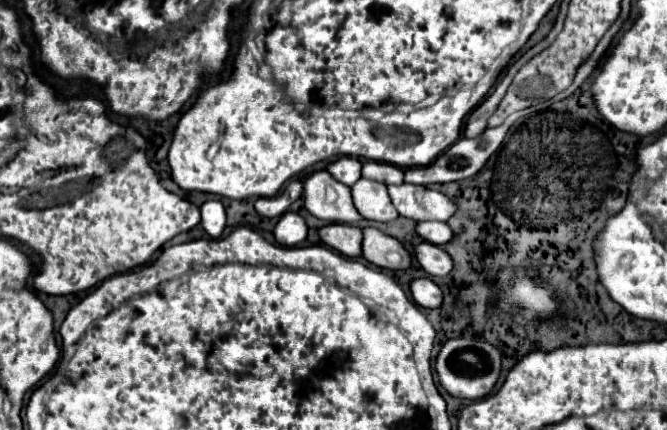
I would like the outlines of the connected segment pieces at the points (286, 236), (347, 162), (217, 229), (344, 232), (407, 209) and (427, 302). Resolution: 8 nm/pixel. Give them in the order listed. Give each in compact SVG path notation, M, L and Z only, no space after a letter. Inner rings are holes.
M286 212L274 228L274 238L282 246L296 246L306 238L306 234L308 234L306 222L296 212Z
M342 156L338 158L336 162L330 162L326 166L326 170L342 184L346 186L352 186L358 178L360 178L360 162L356 158L348 158L348 156Z
M210 200L210 202L202 204L200 214L202 214L200 224L206 230L206 234L212 236L212 238L218 238L222 234L222 230L224 230L224 224L226 224L226 212L224 212L222 202Z
M328 224L318 230L320 240L344 256L358 258L362 254L362 230L350 224Z
M390 184L388 186L390 200L400 216L422 222L422 220L440 220L446 222L454 212L456 204L450 202L438 190L430 190L426 186L416 184Z
M418 278L410 284L412 298L422 308L438 308L442 304L442 290L430 278Z

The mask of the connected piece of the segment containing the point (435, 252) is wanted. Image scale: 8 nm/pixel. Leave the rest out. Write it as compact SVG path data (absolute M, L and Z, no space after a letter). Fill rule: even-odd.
M428 242L414 246L414 258L430 276L446 276L452 270L452 258L442 248Z

